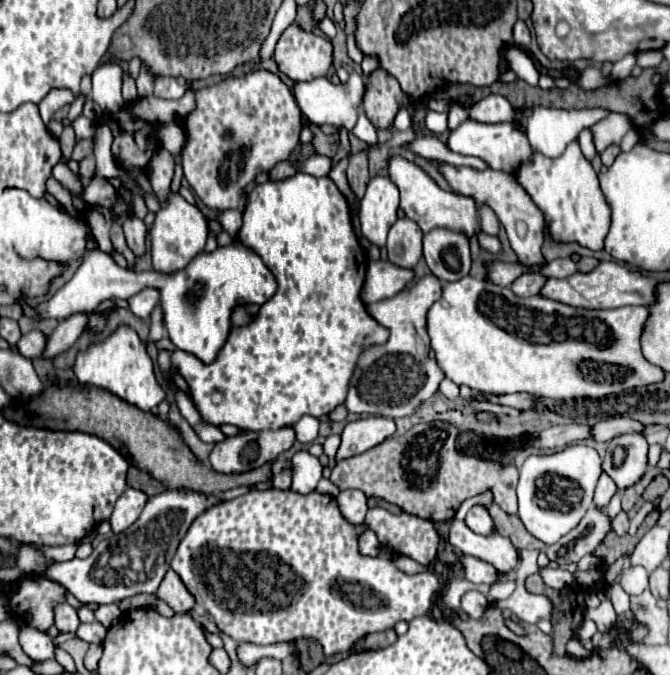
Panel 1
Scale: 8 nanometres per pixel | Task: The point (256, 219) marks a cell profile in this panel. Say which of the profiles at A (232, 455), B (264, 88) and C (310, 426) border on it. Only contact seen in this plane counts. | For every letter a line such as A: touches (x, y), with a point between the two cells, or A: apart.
A: touches (266, 429)
B: touches (245, 204)
C: touches (303, 416)

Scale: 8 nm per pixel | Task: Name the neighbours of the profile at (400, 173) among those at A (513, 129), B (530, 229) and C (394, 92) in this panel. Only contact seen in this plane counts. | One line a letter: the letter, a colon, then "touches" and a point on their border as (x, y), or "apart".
A: apart
B: touches (468, 196)
C: apart

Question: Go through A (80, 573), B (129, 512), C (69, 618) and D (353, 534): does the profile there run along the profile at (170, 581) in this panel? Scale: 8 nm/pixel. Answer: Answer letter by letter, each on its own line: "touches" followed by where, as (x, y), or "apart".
A: touches (162, 580)
B: apart
C: apart
D: touches (184, 585)

